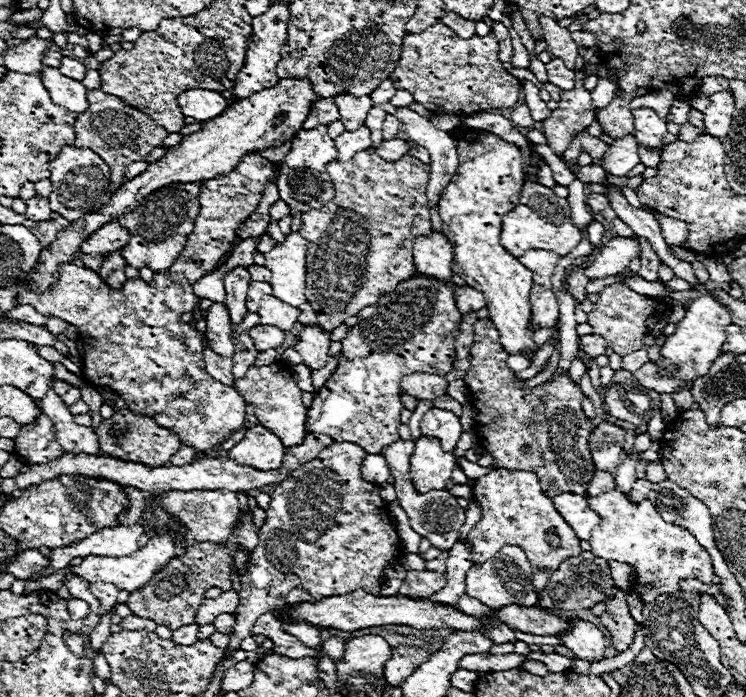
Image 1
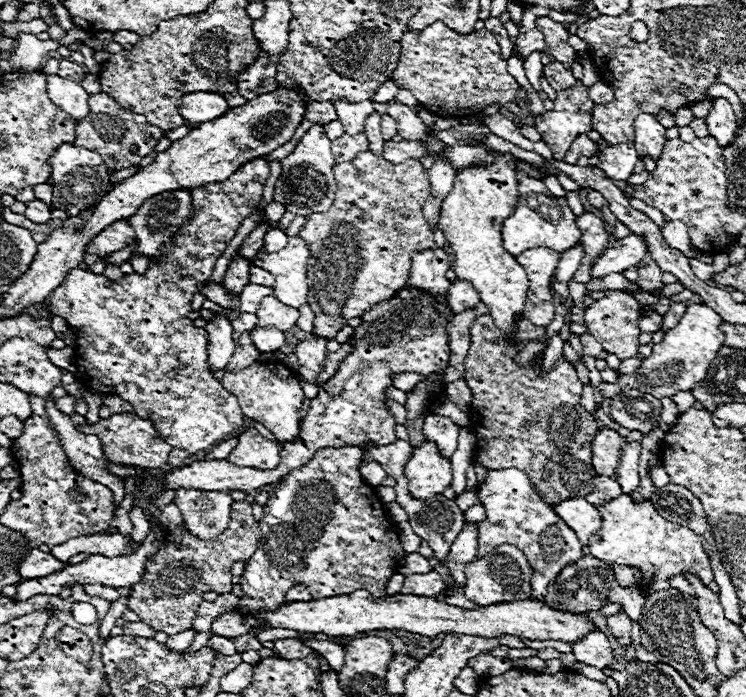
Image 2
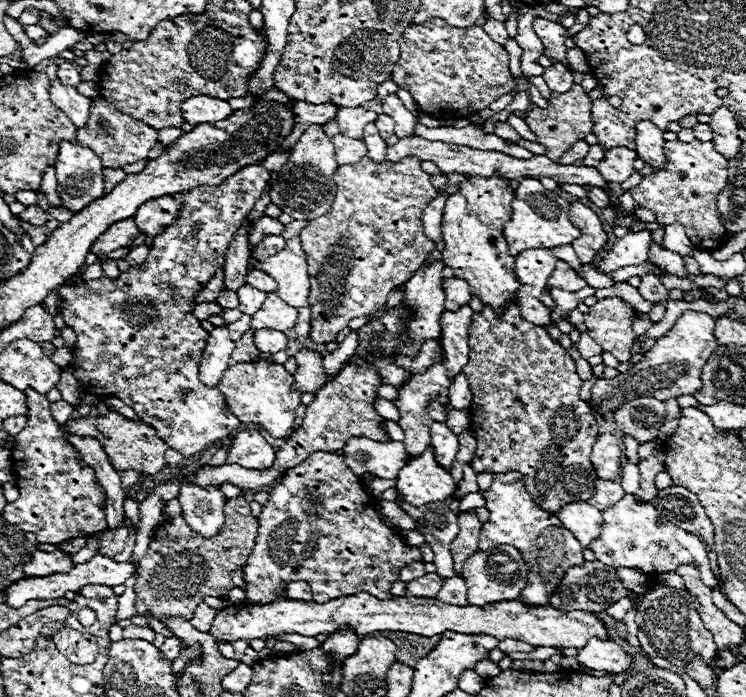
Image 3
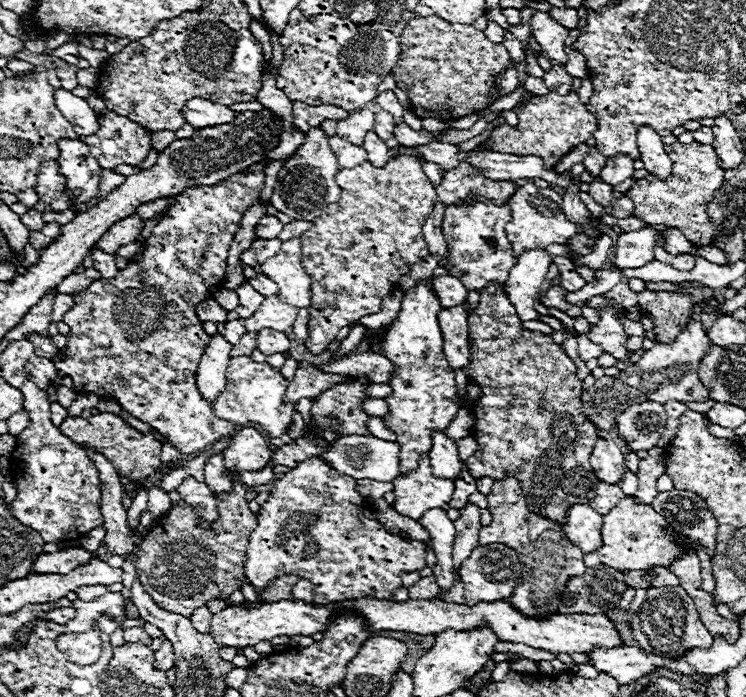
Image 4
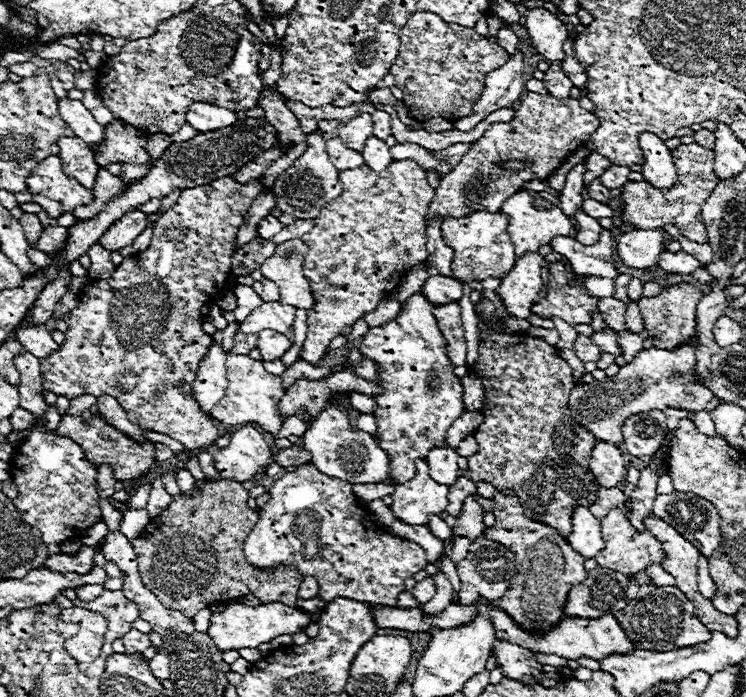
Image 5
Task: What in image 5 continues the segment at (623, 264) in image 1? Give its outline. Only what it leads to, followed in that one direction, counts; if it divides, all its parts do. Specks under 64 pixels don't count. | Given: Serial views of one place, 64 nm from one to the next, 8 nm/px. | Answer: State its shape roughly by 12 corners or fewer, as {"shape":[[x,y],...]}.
{"shape":[[664,230],[618,236],[616,252],[628,268],[658,264]]}

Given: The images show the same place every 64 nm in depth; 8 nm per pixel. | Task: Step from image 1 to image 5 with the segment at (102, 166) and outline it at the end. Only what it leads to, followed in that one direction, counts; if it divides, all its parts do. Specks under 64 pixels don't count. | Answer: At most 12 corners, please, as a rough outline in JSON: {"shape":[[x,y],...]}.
{"shape":[[78,136],[58,138],[64,174],[94,190],[100,166]]}

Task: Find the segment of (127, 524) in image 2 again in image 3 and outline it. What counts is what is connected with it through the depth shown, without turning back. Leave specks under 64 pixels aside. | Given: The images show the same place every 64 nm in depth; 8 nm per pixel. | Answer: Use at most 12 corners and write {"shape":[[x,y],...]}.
{"shape":[[126,520],[100,538],[100,552],[114,556],[128,540]]}

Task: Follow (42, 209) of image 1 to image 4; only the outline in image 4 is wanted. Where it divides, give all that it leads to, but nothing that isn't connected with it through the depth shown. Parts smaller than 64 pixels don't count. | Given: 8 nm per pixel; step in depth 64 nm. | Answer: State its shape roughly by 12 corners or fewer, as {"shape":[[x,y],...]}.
{"shape":[[30,208],[20,216],[28,230],[42,230],[42,212]]}

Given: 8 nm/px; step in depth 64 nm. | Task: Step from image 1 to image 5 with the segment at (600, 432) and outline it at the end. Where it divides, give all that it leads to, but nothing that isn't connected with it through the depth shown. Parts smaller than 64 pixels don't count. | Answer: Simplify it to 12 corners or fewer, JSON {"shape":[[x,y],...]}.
{"shape":[[596,442],[590,470],[600,486],[626,478],[618,446]]}

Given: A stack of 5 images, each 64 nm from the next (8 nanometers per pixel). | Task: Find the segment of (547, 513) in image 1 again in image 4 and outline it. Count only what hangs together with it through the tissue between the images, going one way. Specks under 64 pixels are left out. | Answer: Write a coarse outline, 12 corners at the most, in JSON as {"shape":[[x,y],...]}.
{"shape":[[496,480],[480,544],[518,552],[530,578],[510,602],[558,612],[582,550],[560,524],[528,510],[520,482]]}

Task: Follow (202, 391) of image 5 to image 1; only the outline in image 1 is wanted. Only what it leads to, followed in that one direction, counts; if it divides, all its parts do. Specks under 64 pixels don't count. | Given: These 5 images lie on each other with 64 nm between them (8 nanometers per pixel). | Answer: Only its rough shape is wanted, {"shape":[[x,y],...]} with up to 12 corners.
{"shape":[[214,302],[206,310],[208,344],[226,358],[234,354],[230,314]]}

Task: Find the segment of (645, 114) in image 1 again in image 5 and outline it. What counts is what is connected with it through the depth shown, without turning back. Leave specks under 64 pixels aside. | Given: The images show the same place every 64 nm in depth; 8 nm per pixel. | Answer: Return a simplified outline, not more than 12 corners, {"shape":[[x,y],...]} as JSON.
{"shape":[[644,132],[644,180],[674,186],[676,168],[666,144]]}

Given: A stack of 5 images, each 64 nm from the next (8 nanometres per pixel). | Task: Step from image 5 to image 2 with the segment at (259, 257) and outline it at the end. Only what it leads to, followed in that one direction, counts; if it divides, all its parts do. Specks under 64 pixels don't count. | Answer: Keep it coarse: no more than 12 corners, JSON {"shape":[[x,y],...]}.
{"shape":[[268,230],[264,242],[272,250],[286,246],[288,236],[282,230]]}

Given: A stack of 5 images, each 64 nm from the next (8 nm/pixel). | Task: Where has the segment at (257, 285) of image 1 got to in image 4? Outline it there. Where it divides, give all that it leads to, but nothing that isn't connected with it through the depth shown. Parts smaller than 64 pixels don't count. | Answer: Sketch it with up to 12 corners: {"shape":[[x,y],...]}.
{"shape":[[250,284],[236,288],[238,314],[250,318],[264,302]]}

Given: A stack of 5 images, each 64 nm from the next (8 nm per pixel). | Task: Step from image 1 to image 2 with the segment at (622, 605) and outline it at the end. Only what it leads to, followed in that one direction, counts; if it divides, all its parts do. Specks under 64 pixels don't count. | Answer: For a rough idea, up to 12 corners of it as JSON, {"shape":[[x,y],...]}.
{"shape":[[624,610],[606,616],[608,630],[620,646],[628,646],[632,620]]}

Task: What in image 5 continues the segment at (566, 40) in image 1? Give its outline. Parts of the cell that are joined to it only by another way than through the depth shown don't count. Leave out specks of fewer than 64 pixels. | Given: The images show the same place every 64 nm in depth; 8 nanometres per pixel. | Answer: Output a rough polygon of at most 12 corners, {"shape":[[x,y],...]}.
{"shape":[[544,8],[526,10],[526,26],[538,54],[566,58],[568,28]]}

